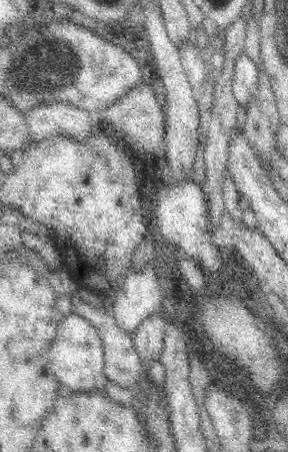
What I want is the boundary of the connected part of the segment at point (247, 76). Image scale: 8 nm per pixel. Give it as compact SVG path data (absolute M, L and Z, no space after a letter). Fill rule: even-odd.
M243 49L238 53L233 65L231 81L231 88L237 103L242 103L242 105L248 103L248 99L256 93L257 79L258 68Z

